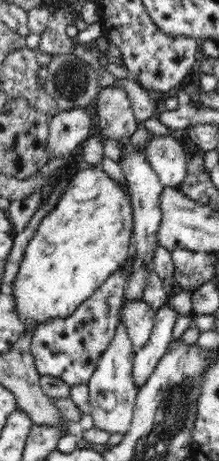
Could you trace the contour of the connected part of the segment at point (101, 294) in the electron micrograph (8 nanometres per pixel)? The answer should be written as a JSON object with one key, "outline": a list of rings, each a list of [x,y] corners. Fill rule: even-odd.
{"outline":[[[119,267],[87,300],[79,304],[71,316],[49,319],[36,326],[31,352],[41,376],[57,377],[70,387],[88,384],[99,358],[115,334],[119,322],[119,306],[124,300],[127,283],[127,271],[125,267]]]}

